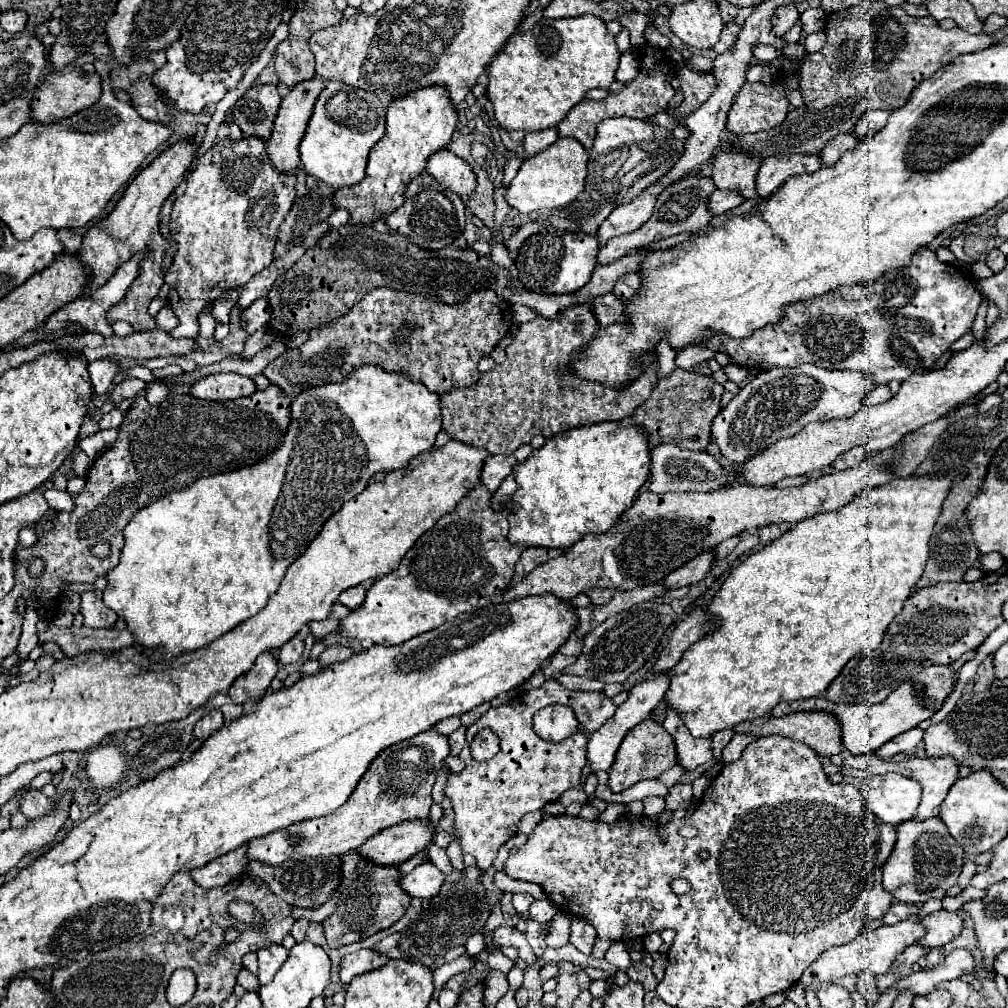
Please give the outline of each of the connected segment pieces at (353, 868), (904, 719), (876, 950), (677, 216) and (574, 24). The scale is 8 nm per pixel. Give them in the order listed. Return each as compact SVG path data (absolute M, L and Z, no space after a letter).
M356 852L344 856L342 864L342 884L338 892L342 894L342 902L336 912L324 920L324 934L330 940L332 948L348 944L348 940L364 940L384 928L390 928L394 922L402 918L410 904L410 896L398 886L400 874L398 868L374 868L376 864L368 864L360 860Z
M930 666L916 674L912 680L896 688L884 702L880 704L832 704L826 698L808 698L808 700L796 700L796 702L780 702L772 714L774 716L784 716L784 714L794 714L794 712L826 712L836 716L840 730L842 730L842 744L844 748L854 754L870 754L876 752L882 744L892 740L894 736L916 728L922 720L928 720L936 710L940 710L944 698L952 692L956 682L956 672L950 670L950 666Z
M902 920L894 926L880 926L876 930L862 930L860 936L856 936L852 942L842 944L842 946L832 946L824 950L802 974L798 984L802 984L805 989L812 988L828 982L846 988L850 993L856 990L858 974L864 970L870 970L878 976L884 976L890 970L890 964L894 962L896 954L902 952L906 946L914 944L920 936L924 934L924 928L920 922L914 920Z
M700 176L700 178L682 178L680 182L668 186L656 200L656 208L654 208L654 214L650 216L650 220L638 228L636 232L632 234L622 234L622 236L616 236L612 240L608 240L600 250L598 250L598 256L596 256L596 262L598 264L612 264L616 262L618 258L630 254L632 250L642 250L642 248L648 248L650 244L658 242L658 240L664 240L664 238L670 238L670 236L676 236L680 232L702 232L708 228L708 222L712 218L712 214L708 212L706 204L708 204L708 196L716 190L716 186L712 184L712 178L708 176Z
M598 16L540 20L530 32L514 34L488 66L488 96L494 104L494 116L504 130L556 128L570 108L586 98L588 90L610 88L616 82L618 60L614 36Z

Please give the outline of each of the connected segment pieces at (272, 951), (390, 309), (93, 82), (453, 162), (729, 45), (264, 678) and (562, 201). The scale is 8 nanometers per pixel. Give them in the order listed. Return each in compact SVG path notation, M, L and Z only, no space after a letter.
M272 944L268 948L258 950L256 956L258 956L258 966L260 966L258 980L260 980L260 984L268 984L276 976L278 968L286 962L288 950L280 944Z
M376 288L368 292L368 296L364 296L358 304L354 304L346 316L310 330L308 340L300 348L286 350L278 358L274 358L262 374L272 384L288 392L288 396L296 396L298 392L304 392L304 388L340 382L354 374L360 366L376 364L386 368L388 372L404 372L412 380L422 380L428 390L444 394L452 388L470 388L472 384L476 384L476 380L480 378L480 372L476 368L478 362L494 350L500 338L506 336L510 324L512 306L490 288L472 292L472 296L468 296L460 304L440 302L432 294L408 294L392 288Z
M66 66L62 72L60 70L52 70L44 76L44 82L36 88L32 102L30 102L30 120L38 122L38 124L52 124L64 118L70 118L72 114L92 106L100 94L100 76L98 74L86 74L82 68L70 68Z
M440 150L440 152L436 152L436 156L430 156L430 160L426 164L426 172L442 188L458 194L460 198L470 196L478 186L476 174L470 168L470 164L464 162L462 158L458 158L450 150Z
M726 24L724 30L722 30L722 36L720 36L720 40L718 40L718 44L716 44L712 50L714 50L716 54L722 54L722 52L730 52L730 50L734 50L740 30L742 30L740 24Z
M274 650L260 654L256 664L246 674L238 676L238 680L234 680L234 684L228 690L230 698L236 704L244 704L250 698L262 696L266 692L266 688L270 686L274 674L278 672L278 668L280 668L280 662L278 662Z
M558 138L552 146L548 146L546 150L522 162L518 176L512 180L512 184L506 190L508 204L522 214L530 214L534 210L560 208L570 204L572 200L576 200L580 192L584 192L586 162L588 162L586 148L578 140Z

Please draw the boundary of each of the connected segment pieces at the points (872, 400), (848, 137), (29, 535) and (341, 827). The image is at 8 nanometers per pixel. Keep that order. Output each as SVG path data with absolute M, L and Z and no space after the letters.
M878 386L878 388L874 388L868 396L866 396L866 400L864 400L864 404L868 404L868 406L874 406L874 404L880 404L880 402L884 402L884 400L890 400L892 398L892 392L890 392L890 388L888 386Z
M840 134L840 136L832 138L832 140L824 146L824 150L822 150L822 154L820 154L822 164L824 164L824 166L836 164L836 162L840 160L840 156L842 156L844 152L856 148L856 144L858 144L858 142L856 142L856 138L854 138L852 134Z
M35 525L26 526L19 532L19 543L29 548L37 542L36 534L35 534Z
M436 730L420 732L392 748L384 748L384 752L372 760L368 772L362 776L350 798L336 812L316 820L306 820L304 824L292 824L292 828L272 832L272 836L264 836L260 840L250 840L248 860L280 866L284 860L304 860L310 856L328 858L356 850L370 836L394 824L402 824L406 820L428 820L432 786L448 754L448 738Z

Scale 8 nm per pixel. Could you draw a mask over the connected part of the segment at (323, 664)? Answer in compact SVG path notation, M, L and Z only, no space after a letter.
M330 646L326 648L322 654L320 654L320 668L328 668L336 662L342 662L342 660L348 660L352 656L352 650L346 648L346 646Z

